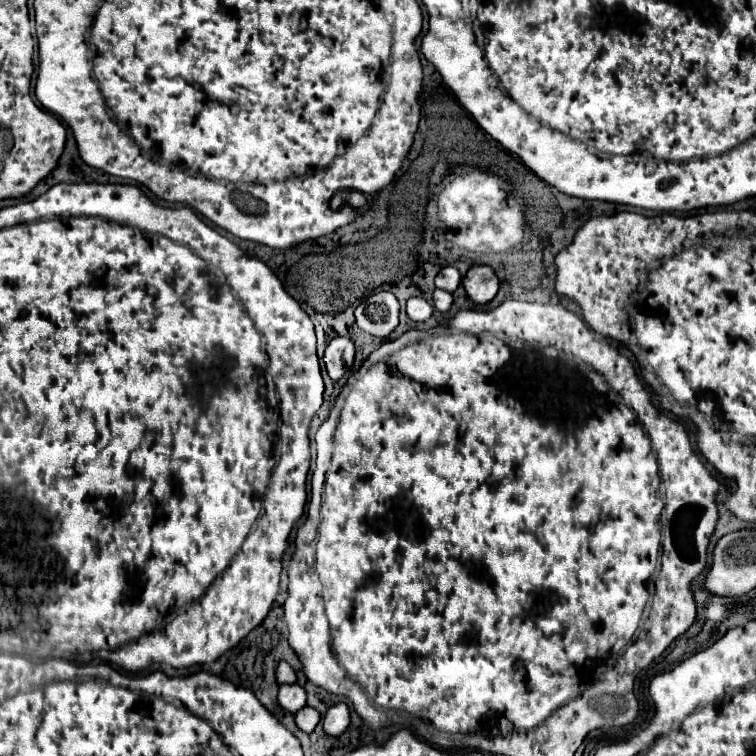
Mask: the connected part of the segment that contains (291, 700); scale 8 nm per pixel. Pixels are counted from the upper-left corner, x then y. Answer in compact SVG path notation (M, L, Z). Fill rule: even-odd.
M297 682L295 684L281 684L279 686L279 704L289 710L289 712L297 712L299 708L305 706L305 700L307 700L307 692L303 690L303 686L299 686Z

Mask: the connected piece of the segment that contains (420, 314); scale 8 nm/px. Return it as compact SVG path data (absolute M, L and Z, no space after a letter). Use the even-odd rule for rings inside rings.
M411 298L407 300L407 316L413 322L425 322L433 316L433 306L423 298Z

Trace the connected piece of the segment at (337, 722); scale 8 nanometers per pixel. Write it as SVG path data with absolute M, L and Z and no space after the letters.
M339 702L335 706L331 706L323 718L323 728L327 734L331 736L339 736L347 730L349 726L349 708L345 702Z

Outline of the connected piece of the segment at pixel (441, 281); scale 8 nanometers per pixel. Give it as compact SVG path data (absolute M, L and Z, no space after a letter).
M453 266L443 268L443 270L437 274L437 278L435 278L435 286L441 288L441 290L445 290L445 292L455 292L459 284L461 284L461 274L459 274L457 268L453 268Z

